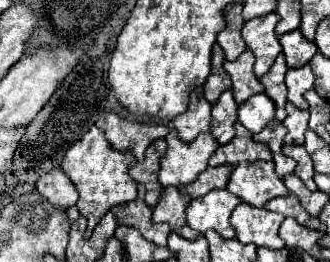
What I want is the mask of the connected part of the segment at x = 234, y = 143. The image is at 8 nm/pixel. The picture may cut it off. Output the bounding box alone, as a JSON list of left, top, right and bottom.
[210,123,272,167]

